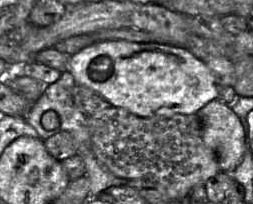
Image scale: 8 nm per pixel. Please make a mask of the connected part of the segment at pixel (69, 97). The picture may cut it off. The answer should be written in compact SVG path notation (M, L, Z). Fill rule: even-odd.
M69 71L62 72L61 77L47 86L44 94L33 103L32 108L24 118L32 125L42 140L60 132L69 132L75 141L77 154L79 154L86 166L86 161L81 153L81 148L71 130L79 126L88 125L88 116L75 104L73 97L74 87L77 85L73 75ZM47 111L55 111L59 115L60 125L56 129L47 130L42 125L42 116Z

